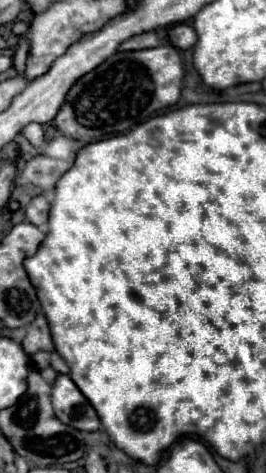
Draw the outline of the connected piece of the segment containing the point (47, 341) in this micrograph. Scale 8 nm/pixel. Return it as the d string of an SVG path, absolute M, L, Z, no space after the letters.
M36 314L36 318L26 326L26 336L22 340L22 350L32 356L40 350L46 352L54 352L54 342L50 338L50 330L48 330L48 322L44 318L44 314Z

